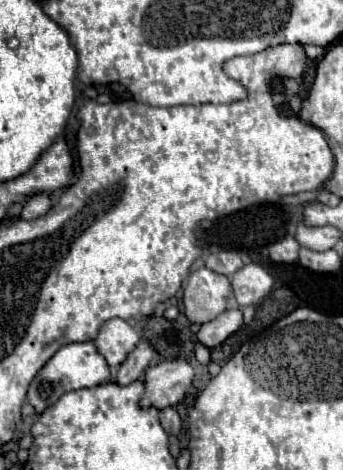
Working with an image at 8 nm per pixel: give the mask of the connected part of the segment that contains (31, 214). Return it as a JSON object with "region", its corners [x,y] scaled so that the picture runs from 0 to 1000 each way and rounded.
{"region":[[[117,411],[117,415],[99,415],[76,436],[70,436],[70,449],[52,466],[105,466],[105,462],[122,462],[134,457],[134,449],[152,440],[152,419],[140,411]]]}

